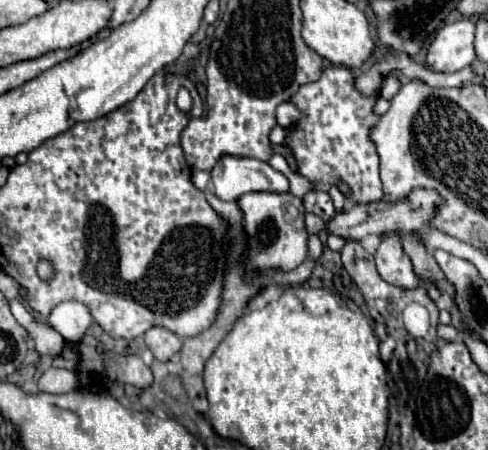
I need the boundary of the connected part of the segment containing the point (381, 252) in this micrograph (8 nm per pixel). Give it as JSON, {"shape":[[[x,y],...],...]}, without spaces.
{"shape":[[[387,238],[387,242],[381,242],[375,252],[375,262],[385,282],[399,288],[407,288],[407,290],[419,286],[419,280],[415,278],[415,272],[411,270],[413,264],[407,258],[407,254],[399,250],[399,242],[391,242],[391,238]]]}

